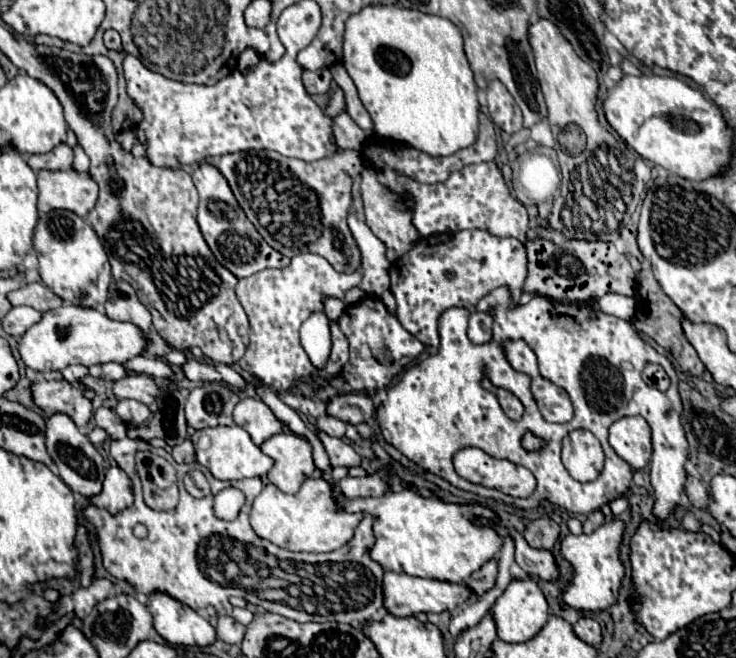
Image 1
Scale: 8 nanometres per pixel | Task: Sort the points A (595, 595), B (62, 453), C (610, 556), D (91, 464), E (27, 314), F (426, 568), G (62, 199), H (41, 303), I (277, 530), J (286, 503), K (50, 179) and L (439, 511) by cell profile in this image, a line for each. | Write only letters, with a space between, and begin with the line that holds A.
A C
B D
E
F L
G K
H
I J

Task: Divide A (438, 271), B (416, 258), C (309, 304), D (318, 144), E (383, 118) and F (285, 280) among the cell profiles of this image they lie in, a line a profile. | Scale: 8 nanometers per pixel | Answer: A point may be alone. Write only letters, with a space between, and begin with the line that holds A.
A B
C F
D
E

